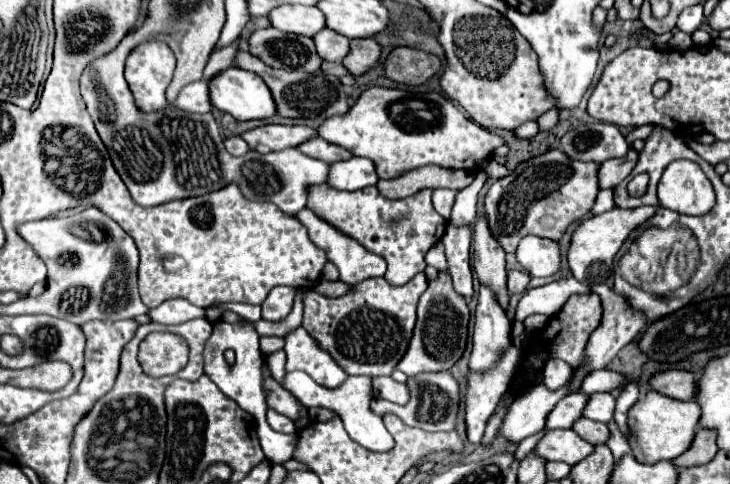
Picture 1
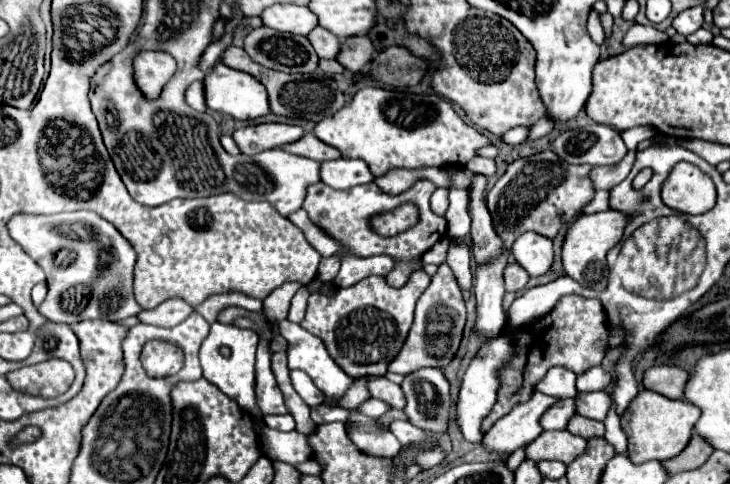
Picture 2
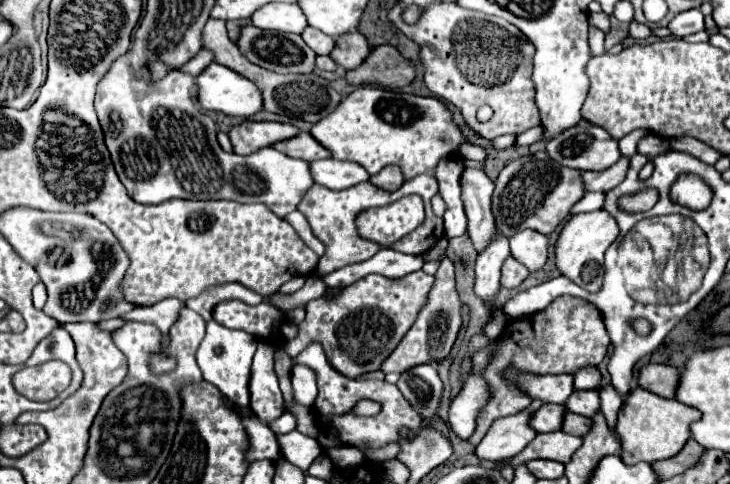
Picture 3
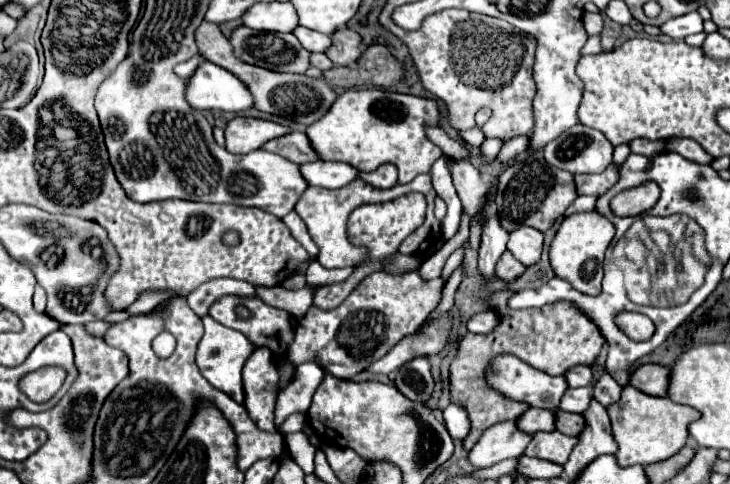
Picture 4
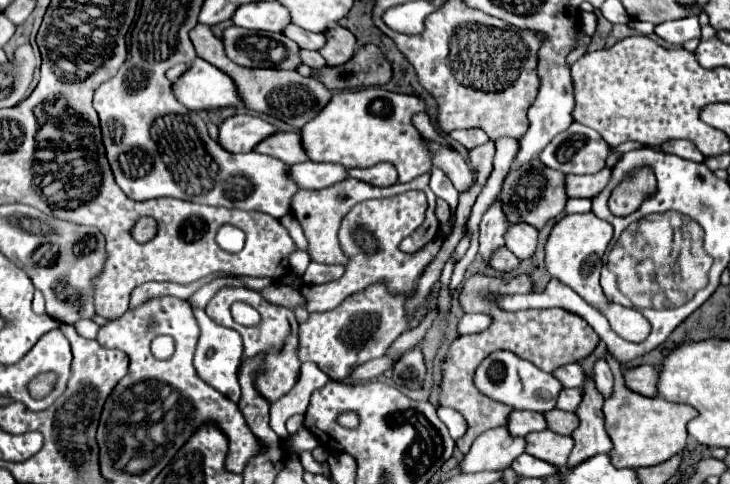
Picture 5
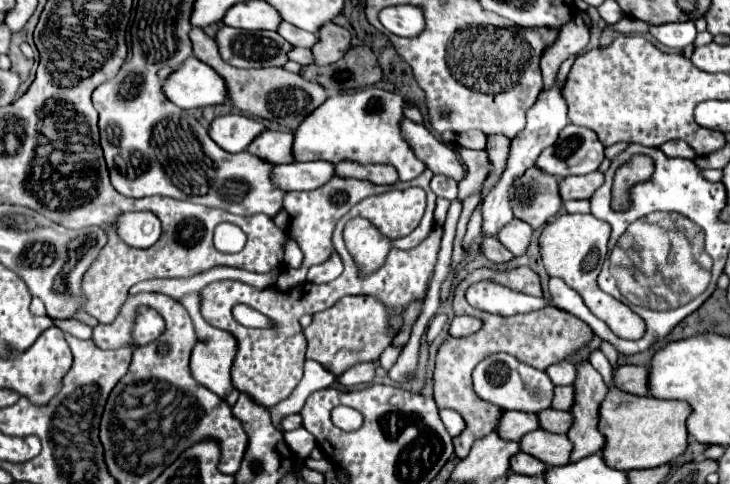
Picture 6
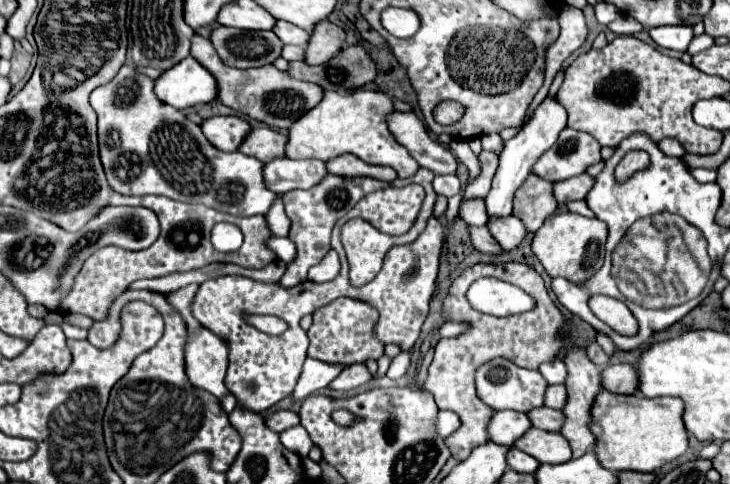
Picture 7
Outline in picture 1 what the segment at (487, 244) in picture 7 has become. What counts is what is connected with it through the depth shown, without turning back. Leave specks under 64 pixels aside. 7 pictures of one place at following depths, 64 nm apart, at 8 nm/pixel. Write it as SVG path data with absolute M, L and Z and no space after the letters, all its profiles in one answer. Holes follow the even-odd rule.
M510 270L508 272L508 290L510 290L510 294L524 292L526 286L528 286L528 282L530 282L528 274L524 274L520 270Z

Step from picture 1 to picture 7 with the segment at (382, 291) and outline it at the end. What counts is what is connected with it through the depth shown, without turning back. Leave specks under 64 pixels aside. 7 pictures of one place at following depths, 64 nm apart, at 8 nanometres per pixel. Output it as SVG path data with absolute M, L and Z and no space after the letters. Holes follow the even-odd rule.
M338 298L314 312L314 322L308 330L308 338L310 338L308 356L328 364L340 364L340 366L378 360L384 354L384 342L372 336L376 322L378 322L378 312L370 304L352 298Z

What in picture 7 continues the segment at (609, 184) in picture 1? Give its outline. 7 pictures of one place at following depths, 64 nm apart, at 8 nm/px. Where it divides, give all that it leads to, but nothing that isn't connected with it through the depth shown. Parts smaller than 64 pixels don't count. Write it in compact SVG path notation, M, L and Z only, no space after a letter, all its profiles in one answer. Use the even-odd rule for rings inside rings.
M580 174L568 180L560 180L554 184L554 196L558 200L558 204L566 204L570 200L584 200L586 194L592 190L594 184L594 176L590 174Z

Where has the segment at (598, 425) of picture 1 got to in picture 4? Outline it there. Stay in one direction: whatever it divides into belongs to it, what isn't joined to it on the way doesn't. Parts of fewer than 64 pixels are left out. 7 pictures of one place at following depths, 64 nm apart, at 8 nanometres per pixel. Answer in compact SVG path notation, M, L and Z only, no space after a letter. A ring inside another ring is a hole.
M558 410L556 414L556 430L560 430L562 434L568 436L578 436L586 426L586 420L582 414L572 414L572 412L564 412Z

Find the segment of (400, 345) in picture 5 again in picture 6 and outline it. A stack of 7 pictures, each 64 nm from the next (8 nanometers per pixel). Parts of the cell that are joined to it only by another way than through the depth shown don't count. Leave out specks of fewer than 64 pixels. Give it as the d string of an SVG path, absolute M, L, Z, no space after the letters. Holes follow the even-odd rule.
M388 346L379 358L382 368L390 370L400 355L403 347Z

